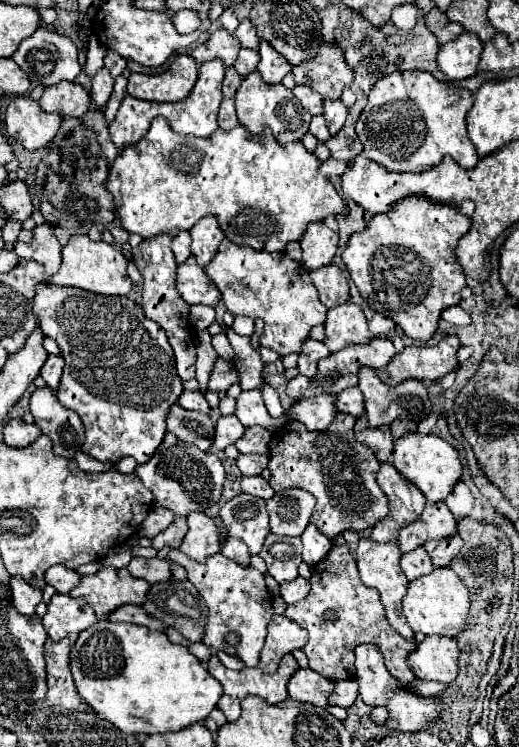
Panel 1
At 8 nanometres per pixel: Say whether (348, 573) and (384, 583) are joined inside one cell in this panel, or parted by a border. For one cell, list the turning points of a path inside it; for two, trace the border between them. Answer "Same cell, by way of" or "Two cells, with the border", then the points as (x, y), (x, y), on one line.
Two cells, with the border (355, 555), (360, 578), (366, 586), (375, 588), (379, 592), (390, 626), (406, 640), (418, 640)

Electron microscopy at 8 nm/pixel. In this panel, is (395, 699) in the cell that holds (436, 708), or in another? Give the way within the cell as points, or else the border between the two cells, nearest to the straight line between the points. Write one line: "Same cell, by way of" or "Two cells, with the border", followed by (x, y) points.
Same cell, by way of (413, 704)

